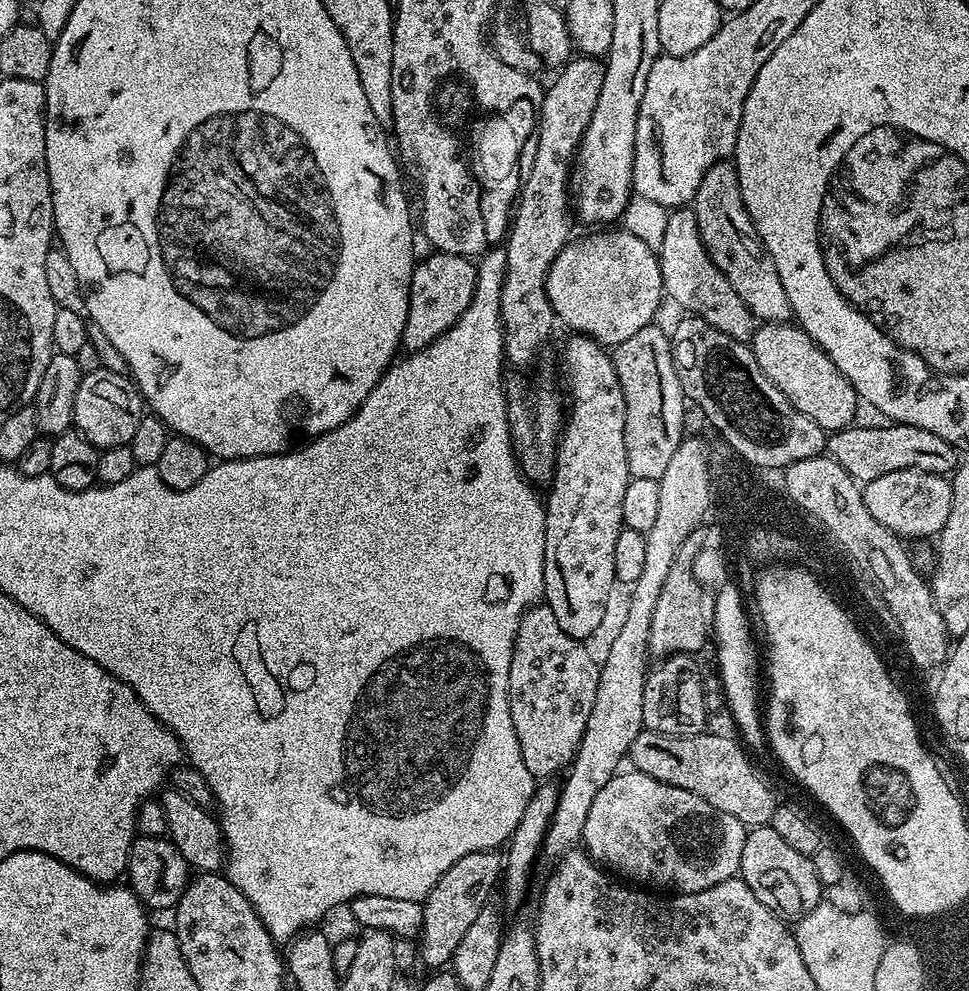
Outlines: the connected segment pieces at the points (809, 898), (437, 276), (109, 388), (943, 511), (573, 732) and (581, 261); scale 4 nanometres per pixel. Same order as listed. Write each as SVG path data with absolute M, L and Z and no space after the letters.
M756 826L745 835L742 846L742 862L739 879L754 890L758 902L775 912L781 918L799 918L805 916L814 906L821 903L822 885L814 870L811 859L788 845L770 826Z
M433 251L412 269L408 313L404 327L403 347L408 352L417 352L433 344L443 332L458 322L460 315L468 309L476 289L476 264L467 256L455 256Z
M99 368L93 372L83 373L80 377L78 394L74 394L75 431L86 437L95 448L105 449L123 444L131 445L134 429L138 427L141 416L145 415L146 404L135 383L128 382L123 388L126 377L114 374L114 370Z
M917 468L894 470L882 474L882 478L867 481L862 491L866 510L870 510L870 514L874 514L874 518L878 518L882 526L886 526L901 538L939 537L940 531L946 526L946 518L950 518L952 481L948 476L930 474Z
M546 602L537 603L520 618L510 658L510 722L514 722L522 762L533 778L563 773L582 742L600 677L598 660L584 647L558 626L558 618Z
M592 230L581 240L569 239L550 266L546 294L561 325L602 345L615 346L657 319L660 299L666 293L660 257L654 249L629 232L608 231L612 230Z

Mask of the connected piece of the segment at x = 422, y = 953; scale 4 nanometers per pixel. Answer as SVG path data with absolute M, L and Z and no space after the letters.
M489 850L466 854L466 858L458 858L442 878L434 886L434 890L423 901L424 928L418 937L418 956L432 967L439 969L451 961L454 950L458 950L458 942L470 930L478 910L489 903L492 887L497 887L502 876L502 856L499 851Z

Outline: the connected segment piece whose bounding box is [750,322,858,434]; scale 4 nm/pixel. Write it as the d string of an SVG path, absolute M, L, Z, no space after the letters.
M792 322L761 323L752 336L750 347L758 366L762 366L762 374L825 433L841 432L855 421L852 419L856 416L858 397L854 386L803 328Z

